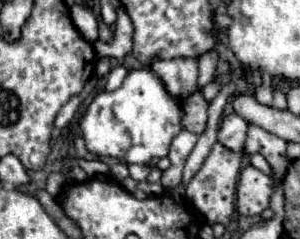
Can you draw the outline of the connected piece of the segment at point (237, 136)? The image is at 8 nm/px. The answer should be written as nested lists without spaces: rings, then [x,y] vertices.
[[[227,115],[221,121],[219,127],[219,143],[225,145],[229,151],[243,151],[245,145],[245,133],[247,133],[247,123],[239,115]]]

